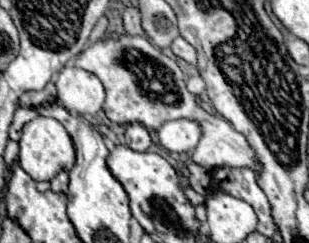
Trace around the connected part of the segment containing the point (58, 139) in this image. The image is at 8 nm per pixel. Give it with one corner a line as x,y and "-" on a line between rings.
37,116
29,124
25,124
21,140
19,140
19,148
21,148
21,152
19,152
21,168
37,182
39,180
53,180
59,172
73,168
73,160
75,160
73,140
69,140
69,134
65,132
63,124
53,118

